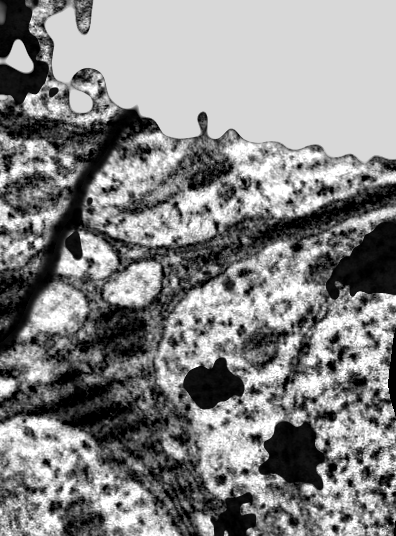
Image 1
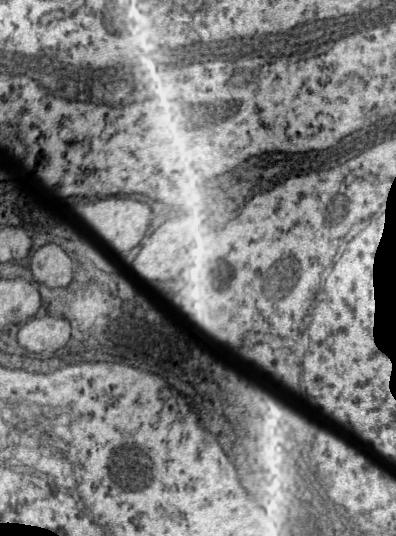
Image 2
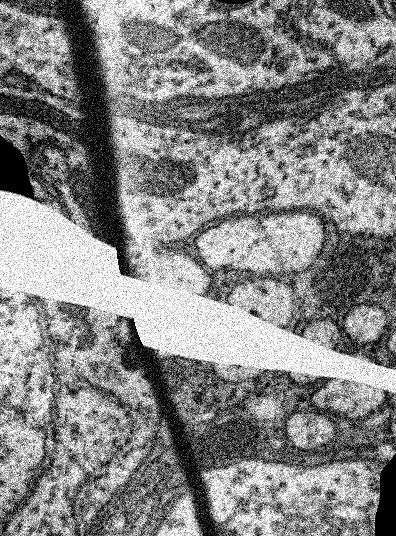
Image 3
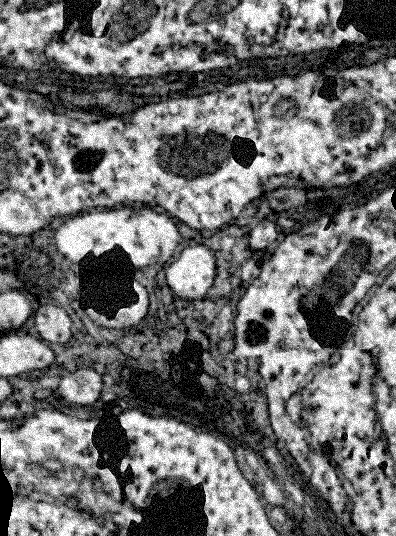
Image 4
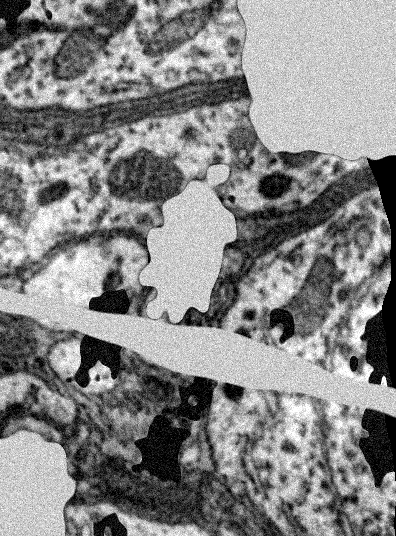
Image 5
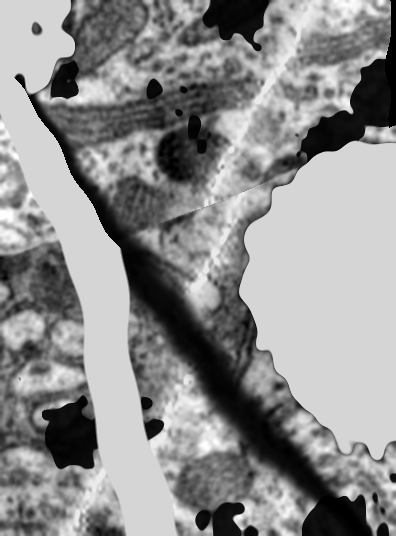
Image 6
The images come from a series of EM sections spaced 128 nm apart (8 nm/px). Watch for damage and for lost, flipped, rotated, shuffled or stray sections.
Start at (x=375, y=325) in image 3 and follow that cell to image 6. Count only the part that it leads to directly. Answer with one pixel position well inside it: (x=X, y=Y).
(x=22, y=329)

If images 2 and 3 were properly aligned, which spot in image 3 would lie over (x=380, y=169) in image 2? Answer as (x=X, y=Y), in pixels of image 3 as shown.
(x=39, y=138)

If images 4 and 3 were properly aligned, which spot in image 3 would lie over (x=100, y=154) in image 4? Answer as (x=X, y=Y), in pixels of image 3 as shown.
(x=268, y=157)

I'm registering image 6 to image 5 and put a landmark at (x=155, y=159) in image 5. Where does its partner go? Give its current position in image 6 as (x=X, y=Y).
(x=145, y=190)

